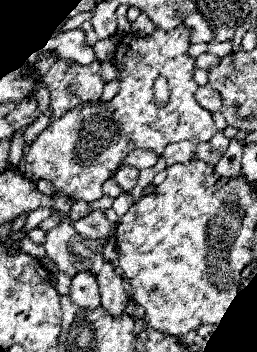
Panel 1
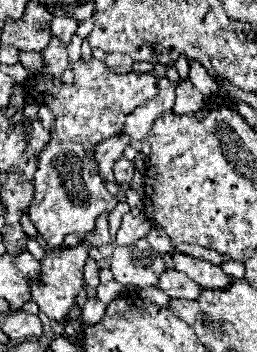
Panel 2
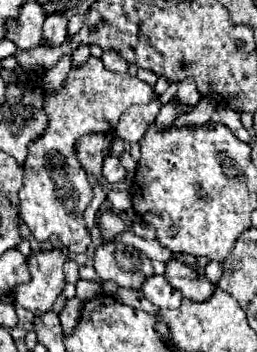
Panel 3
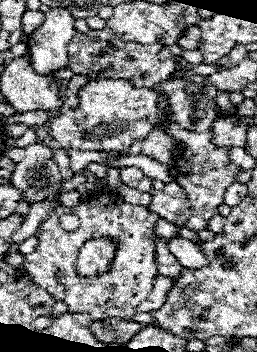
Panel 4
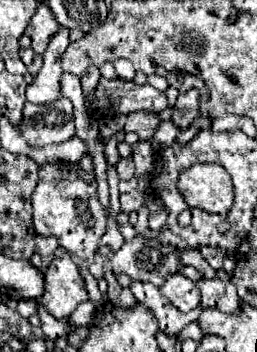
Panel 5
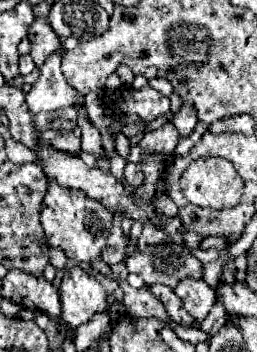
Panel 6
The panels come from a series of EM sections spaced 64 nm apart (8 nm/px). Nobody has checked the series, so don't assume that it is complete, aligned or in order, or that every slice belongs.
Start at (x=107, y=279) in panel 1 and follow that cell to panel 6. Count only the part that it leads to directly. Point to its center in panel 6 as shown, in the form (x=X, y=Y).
(x=239, y=298)

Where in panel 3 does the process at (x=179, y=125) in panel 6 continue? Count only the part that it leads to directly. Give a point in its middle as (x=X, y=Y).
(x=188, y=95)

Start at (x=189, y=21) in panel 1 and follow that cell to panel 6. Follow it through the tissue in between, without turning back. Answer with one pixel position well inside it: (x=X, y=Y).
(x=51, y=92)

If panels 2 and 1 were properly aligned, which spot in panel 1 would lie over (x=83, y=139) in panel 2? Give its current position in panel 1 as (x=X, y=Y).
(x=126, y=128)

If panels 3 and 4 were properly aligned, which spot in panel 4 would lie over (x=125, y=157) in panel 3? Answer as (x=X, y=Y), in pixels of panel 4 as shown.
(x=143, y=188)

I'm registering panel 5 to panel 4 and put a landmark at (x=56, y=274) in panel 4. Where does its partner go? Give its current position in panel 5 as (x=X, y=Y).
(x=232, y=226)

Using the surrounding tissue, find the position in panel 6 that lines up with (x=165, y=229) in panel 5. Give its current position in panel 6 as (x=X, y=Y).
(x=173, y=230)

